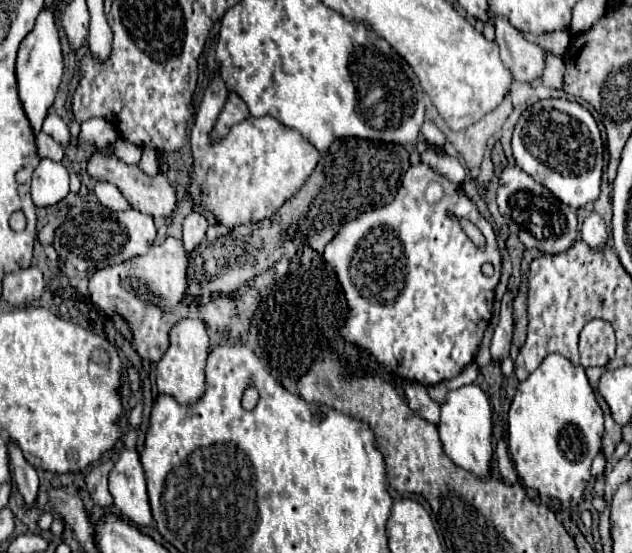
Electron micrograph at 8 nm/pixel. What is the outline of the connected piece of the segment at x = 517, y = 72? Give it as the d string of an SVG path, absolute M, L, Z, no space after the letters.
M496 17L496 43L500 47L500 59L512 71L512 77L518 81L538 81L544 71L546 51L524 39L524 35L514 29L508 19Z

